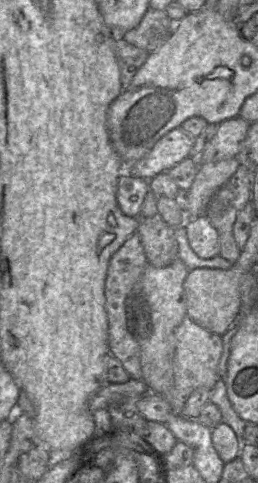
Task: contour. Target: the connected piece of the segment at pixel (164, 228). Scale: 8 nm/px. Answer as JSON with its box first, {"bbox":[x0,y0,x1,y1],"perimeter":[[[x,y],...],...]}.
{"bbox":[137,215,179,268],"perimeter":[[[159,215],[140,218],[137,233],[149,264],[164,268],[179,258],[174,228]]]}

